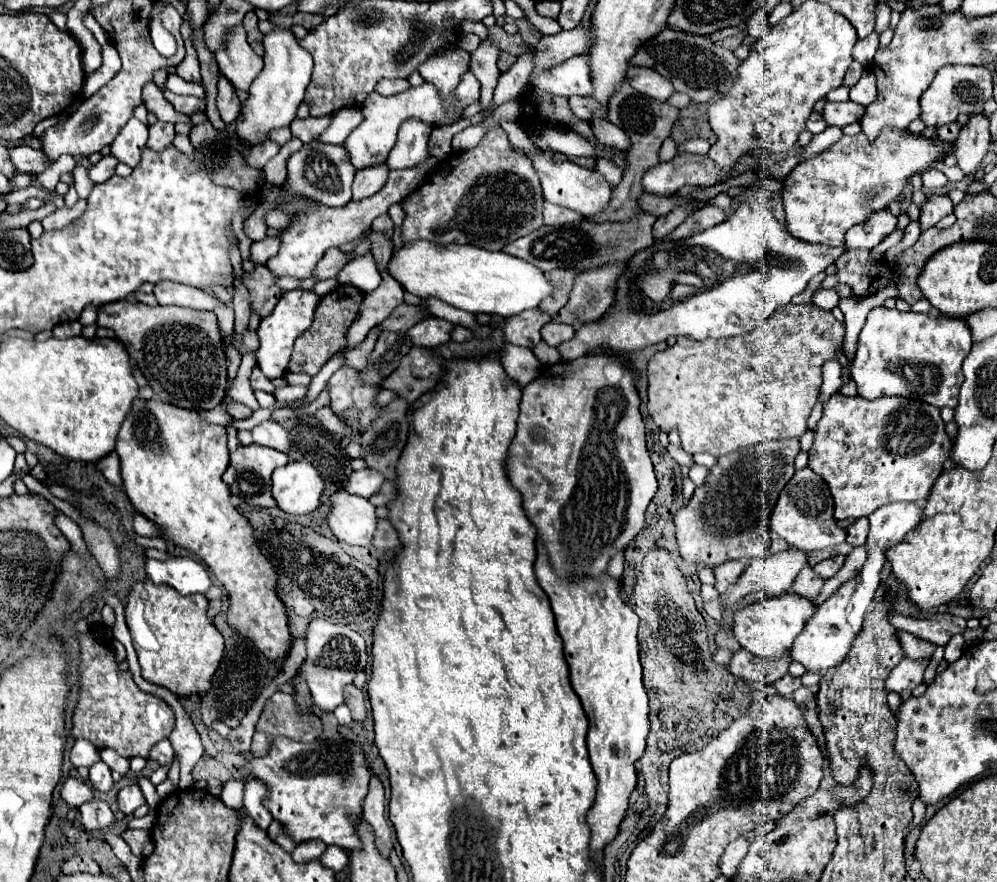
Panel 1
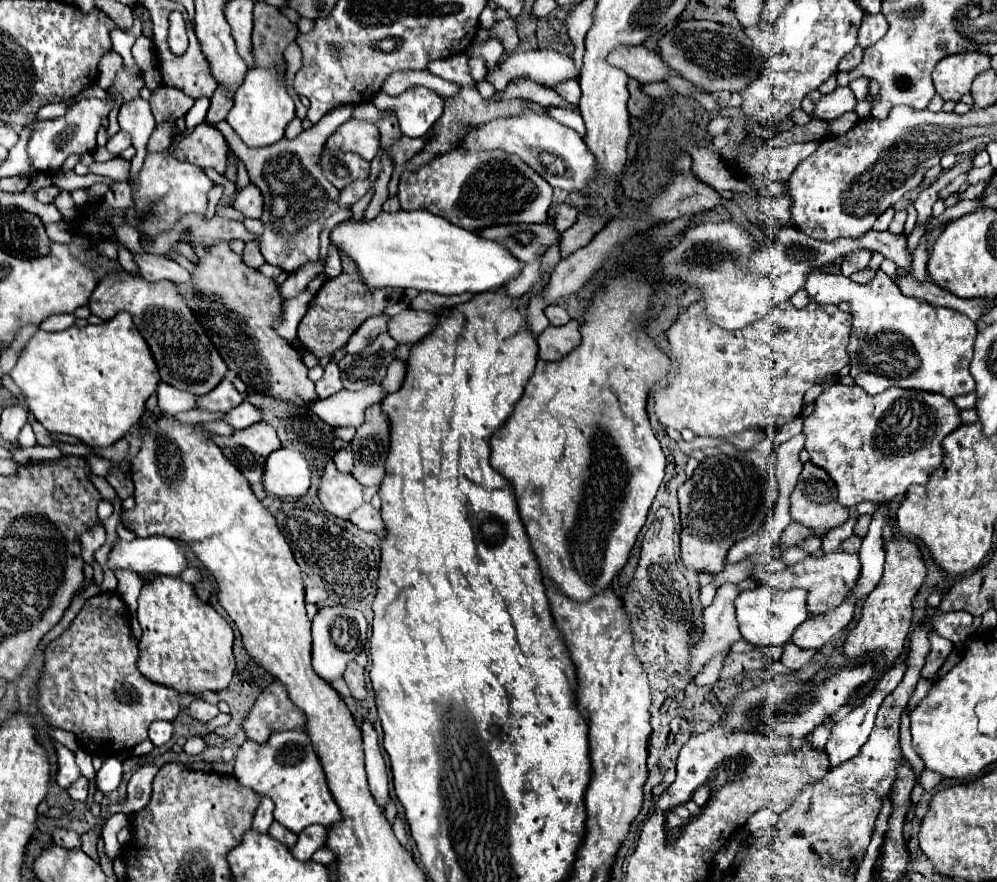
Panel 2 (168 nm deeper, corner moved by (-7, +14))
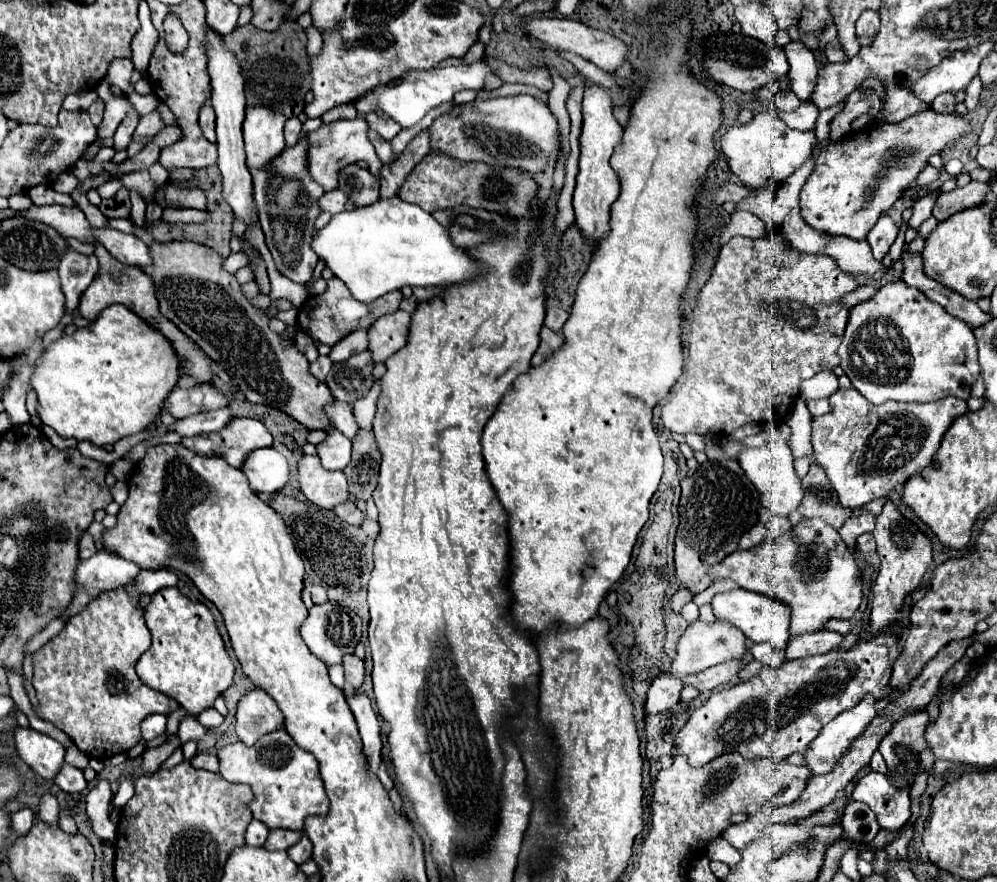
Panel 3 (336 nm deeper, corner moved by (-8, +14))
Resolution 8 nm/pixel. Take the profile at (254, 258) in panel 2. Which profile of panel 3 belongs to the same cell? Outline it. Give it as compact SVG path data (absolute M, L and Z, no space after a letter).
M236 252L236 254L230 254L226 260L224 260L224 268L230 270L230 272L238 272L242 266L248 266L248 254L244 252Z

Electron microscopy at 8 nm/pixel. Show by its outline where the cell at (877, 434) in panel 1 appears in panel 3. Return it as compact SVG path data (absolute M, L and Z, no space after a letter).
M840 388L830 396L832 410L820 418L812 420L812 448L814 448L814 460L820 464L842 506L846 508L860 508L876 498L888 496L896 486L904 484L912 474L918 474L932 462L936 450L940 448L942 436L952 426L952 422L968 412L968 406L964 400L948 396L940 398L936 402L884 402L884 404L872 404L868 402L856 388Z

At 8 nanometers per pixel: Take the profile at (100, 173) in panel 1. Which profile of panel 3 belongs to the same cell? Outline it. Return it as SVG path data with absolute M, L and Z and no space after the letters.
M130 114L116 130L116 134L112 136L114 140L114 150L126 150L128 144L132 142L132 134L134 134L134 128L138 124L138 116L136 114Z

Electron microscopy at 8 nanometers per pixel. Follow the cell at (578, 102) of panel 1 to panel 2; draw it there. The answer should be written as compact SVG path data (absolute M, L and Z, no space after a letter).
M563 80L563 82L557 82L551 86L565 102L569 104L577 104L579 98L581 98L581 90L579 90L579 84L577 80Z

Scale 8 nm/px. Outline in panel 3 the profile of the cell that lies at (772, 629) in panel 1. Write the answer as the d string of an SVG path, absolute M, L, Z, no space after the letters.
M736 588L724 594L716 594L712 598L712 610L716 618L728 620L732 626L742 630L746 638L752 642L768 642L774 648L786 648L786 642L790 638L788 626L790 626L790 610L782 602L776 602L764 594L756 594L744 588Z

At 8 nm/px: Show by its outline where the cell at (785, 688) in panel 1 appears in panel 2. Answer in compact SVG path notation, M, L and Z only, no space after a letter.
M787 642L787 644L783 646L783 658L781 658L781 662L783 662L789 670L799 670L799 668L805 666L815 654L817 654L817 650L803 650L803 648L795 646L793 642Z

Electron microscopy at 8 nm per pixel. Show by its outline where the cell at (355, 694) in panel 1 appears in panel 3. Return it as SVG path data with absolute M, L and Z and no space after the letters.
M346 654L344 656L344 672L346 672L346 682L358 690L362 680L364 680L364 662L360 658L356 658L354 654Z

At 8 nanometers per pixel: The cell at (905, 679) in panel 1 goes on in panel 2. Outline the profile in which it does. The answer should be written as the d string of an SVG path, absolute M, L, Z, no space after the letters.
M903 662L897 664L897 666L893 666L889 672L885 672L883 678L881 678L881 680L875 684L875 688L871 690L871 694L867 694L853 710L849 710L843 718L839 718L839 720L831 726L829 740L827 740L825 748L823 748L825 754L827 754L827 758L829 758L829 766L831 766L831 768L835 768L835 766L839 766L839 764L843 764L843 762L855 758L855 754L859 754L863 742L867 742L867 738L869 738L869 734L871 734L871 730L873 730L875 714L877 714L877 710L879 710L881 700L883 700L887 694L891 694L891 690L899 684L899 678L903 678Z

